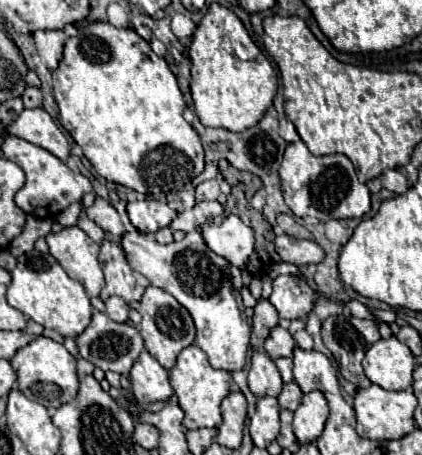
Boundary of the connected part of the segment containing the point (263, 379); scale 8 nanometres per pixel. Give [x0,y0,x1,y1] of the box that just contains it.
[249,352,283,398]

